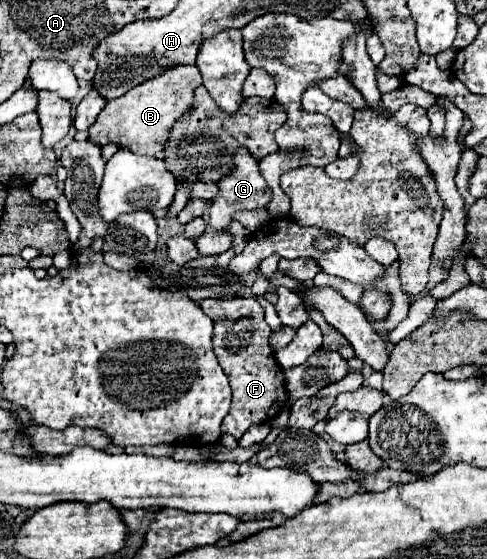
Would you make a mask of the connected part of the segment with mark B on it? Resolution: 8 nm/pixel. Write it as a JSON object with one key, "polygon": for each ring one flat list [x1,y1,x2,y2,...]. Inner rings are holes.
{"polygon":[[177,64,163,72,163,76,155,76,135,88,131,88,121,98,107,102,101,110,97,122,89,128,89,140,93,144,105,146,107,142,115,142,121,148,127,148,135,154,159,156,167,144,169,132,177,120,181,120,193,108,193,92,201,84,201,72,197,66]]}

